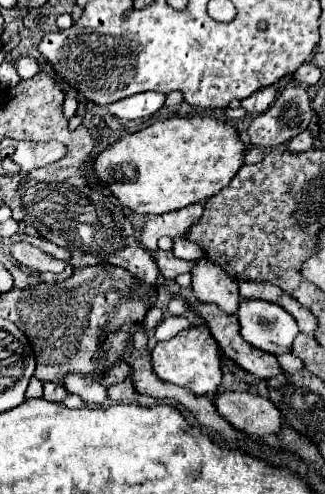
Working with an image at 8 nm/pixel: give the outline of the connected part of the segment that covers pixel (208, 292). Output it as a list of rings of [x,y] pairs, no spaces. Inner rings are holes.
[[[202,257],[192,269],[192,293],[198,301],[216,303],[226,313],[236,313],[240,295],[236,279],[228,277],[222,267]]]

